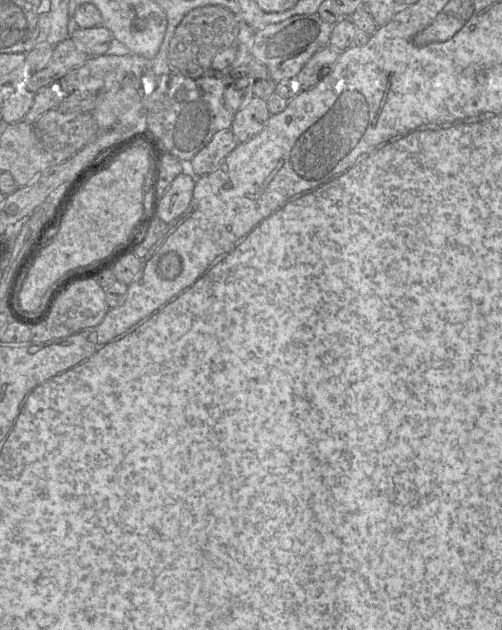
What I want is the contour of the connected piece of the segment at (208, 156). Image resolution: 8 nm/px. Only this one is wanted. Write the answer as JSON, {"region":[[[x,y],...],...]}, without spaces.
{"region":[[[231,128],[217,132],[190,160],[193,176],[200,177],[215,171],[238,144]]]}

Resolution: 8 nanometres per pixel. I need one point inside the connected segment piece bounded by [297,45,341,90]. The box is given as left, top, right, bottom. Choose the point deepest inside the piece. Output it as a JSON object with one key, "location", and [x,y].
{"location":[321,63]}

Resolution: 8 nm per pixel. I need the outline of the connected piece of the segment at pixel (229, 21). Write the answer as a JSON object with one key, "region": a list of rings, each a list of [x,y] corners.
{"region":[[[205,6],[191,10],[177,26],[168,49],[170,71],[191,79],[205,76],[211,70],[215,55],[235,45],[240,30],[240,19],[221,6]]]}

